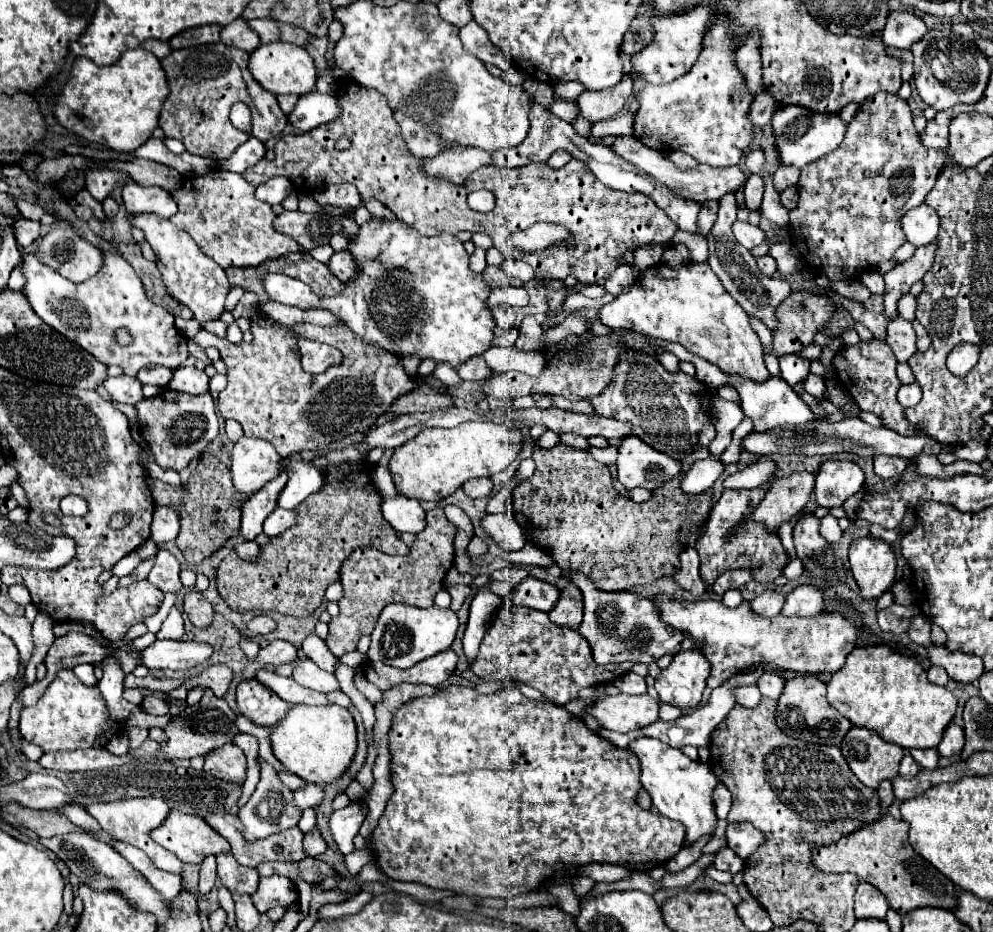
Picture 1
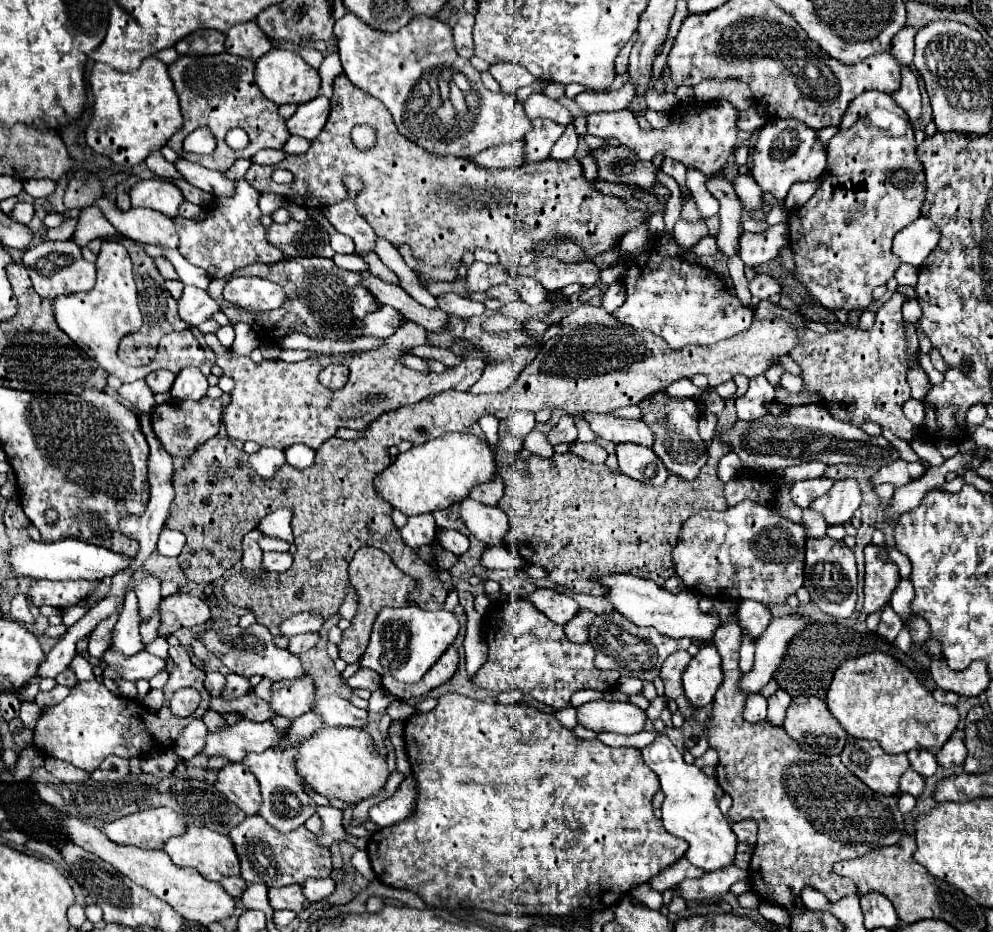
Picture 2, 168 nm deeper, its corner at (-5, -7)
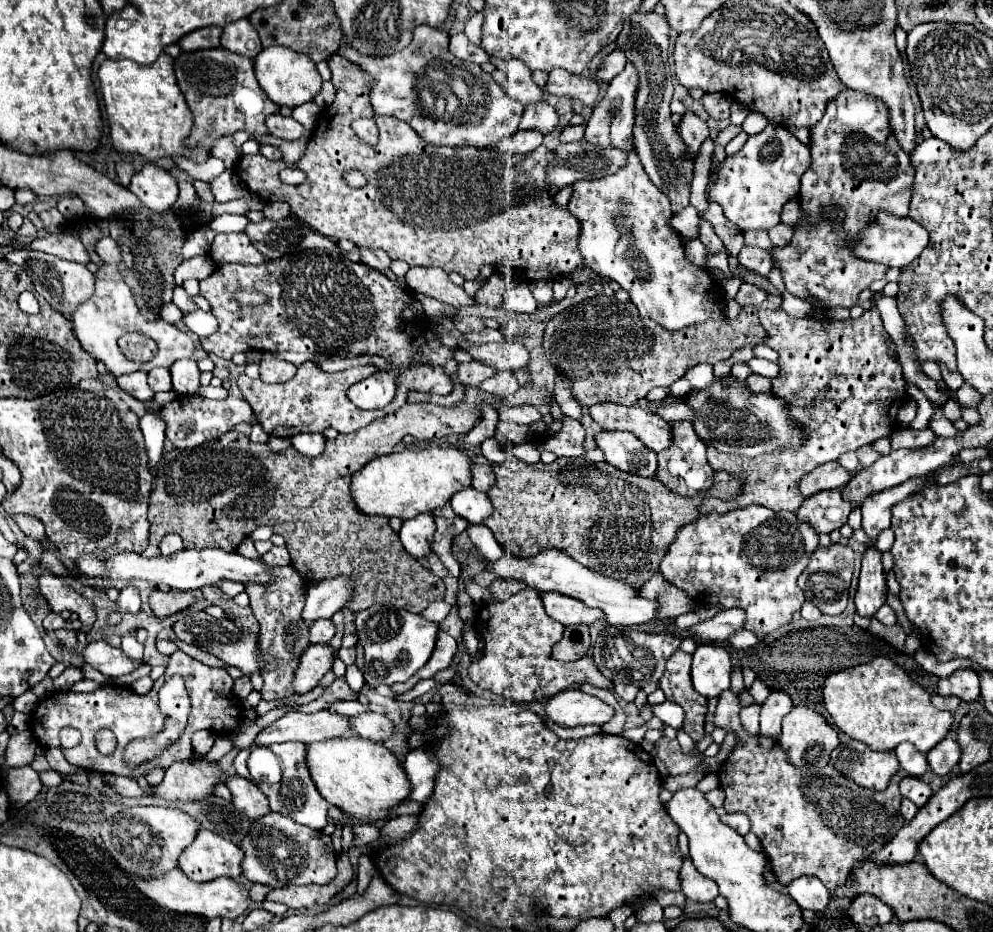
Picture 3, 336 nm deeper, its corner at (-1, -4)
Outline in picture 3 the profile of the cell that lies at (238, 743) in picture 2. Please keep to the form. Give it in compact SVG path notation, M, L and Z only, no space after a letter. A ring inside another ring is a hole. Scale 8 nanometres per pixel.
M292 711L262 729L256 737L256 745L272 745L286 741L326 741L334 737L358 737L354 729L350 729L350 717L318 711L318 713L300 713Z

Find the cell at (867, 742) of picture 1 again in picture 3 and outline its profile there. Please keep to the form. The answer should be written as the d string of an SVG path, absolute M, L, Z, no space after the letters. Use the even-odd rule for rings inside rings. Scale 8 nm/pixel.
M840 737L840 745L830 755L830 765L850 781L854 781L860 787L872 789L872 791L884 791L888 787L890 777L898 771L898 759L894 757L894 751L872 751L868 745L854 741L850 737Z

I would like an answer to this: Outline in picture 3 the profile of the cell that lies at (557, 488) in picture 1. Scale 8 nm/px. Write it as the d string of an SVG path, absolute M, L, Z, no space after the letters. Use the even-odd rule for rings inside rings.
M510 457L502 465L494 465L496 483L486 493L492 501L492 515L486 517L484 525L492 529L496 541L504 547L504 551L516 555L516 557L530 557L538 549L544 547L556 547L566 551L570 557L574 557L584 567L624 581L626 585L638 589L642 587L660 567L660 561L668 553L670 545L676 539L676 533L698 519L698 503L702 503L706 497L722 497L722 499L734 499L738 497L742 489L742 481L732 477L726 471L716 471L714 485L710 493L702 493L702 497L678 497L670 489L666 489L658 479L644 479L638 475L622 473L610 465L602 463L588 463L580 457L576 459L556 459L552 465L536 463L526 465L518 461L516 457Z

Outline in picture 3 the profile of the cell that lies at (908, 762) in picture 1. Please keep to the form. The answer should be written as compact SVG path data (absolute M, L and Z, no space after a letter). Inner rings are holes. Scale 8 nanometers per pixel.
M906 777L906 781L902 781L902 785L900 785L900 793L906 799L910 799L916 807L924 807L926 801L930 799L930 795L932 795L932 789L920 779Z

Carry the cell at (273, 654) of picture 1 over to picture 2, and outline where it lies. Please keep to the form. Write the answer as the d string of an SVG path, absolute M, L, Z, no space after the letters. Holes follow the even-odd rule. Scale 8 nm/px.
M306 632L306 634L300 634L300 636L290 638L286 650L288 650L290 654L294 654L294 656L300 656L302 652L310 650L312 646L316 646L316 642L318 642L318 634L314 634L314 632Z

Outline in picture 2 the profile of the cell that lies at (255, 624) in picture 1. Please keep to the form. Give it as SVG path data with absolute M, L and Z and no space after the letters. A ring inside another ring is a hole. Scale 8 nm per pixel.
M302 612L302 614L296 614L288 620L284 620L280 624L280 632L282 632L282 636L292 638L292 636L298 636L304 632L318 632L322 628L322 624L324 624L324 620L318 614Z

